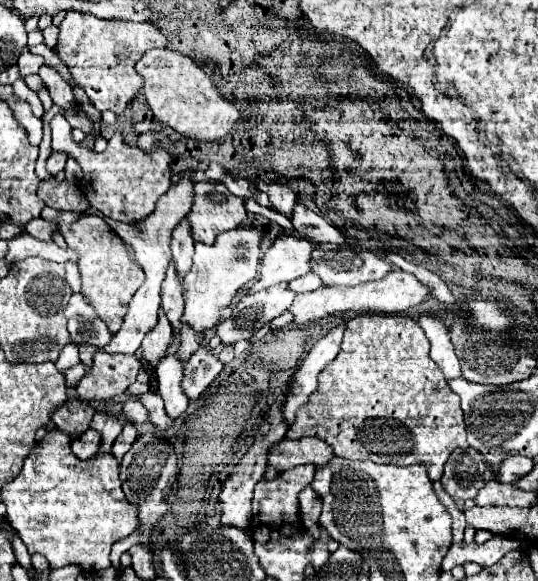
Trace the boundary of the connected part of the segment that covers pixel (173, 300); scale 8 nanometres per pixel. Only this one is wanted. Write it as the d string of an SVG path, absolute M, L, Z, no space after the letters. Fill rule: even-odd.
M173 259L167 267L167 277L161 287L161 307L165 309L167 319L173 325L173 331L179 331L179 327L183 327L183 323L179 323L179 319L183 315L183 287L179 283Z

